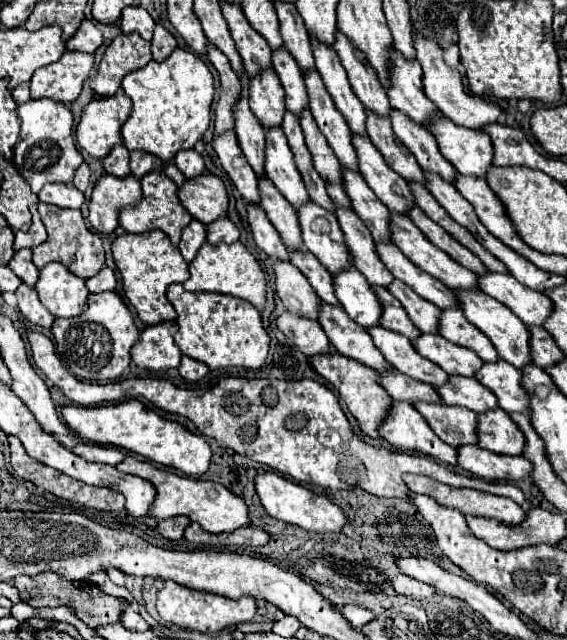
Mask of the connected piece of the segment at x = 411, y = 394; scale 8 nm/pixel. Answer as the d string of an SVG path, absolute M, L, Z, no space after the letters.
M387 369L387 371L377 371L379 373L379 385L387 389L387 393L397 399L397 401L429 401L437 403L441 401L439 393L431 385L423 385L421 381L411 381L411 377L403 377L397 369Z

